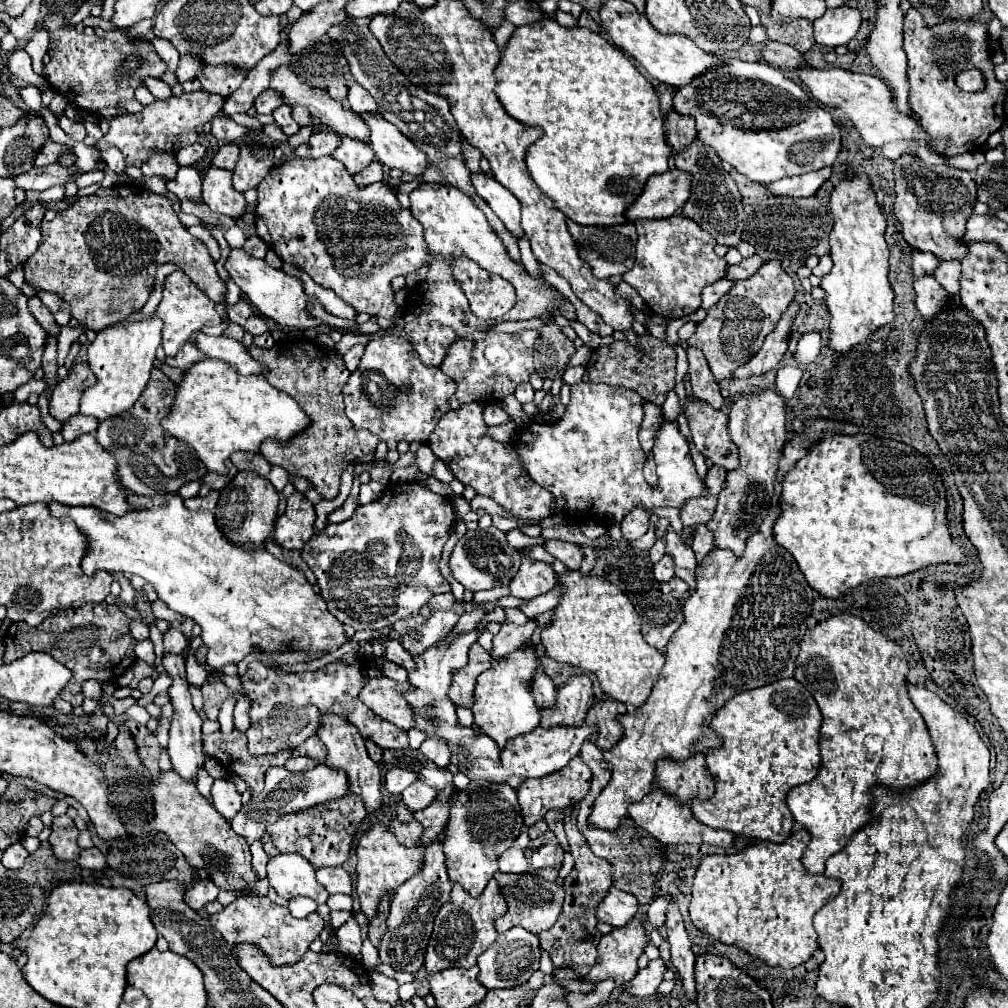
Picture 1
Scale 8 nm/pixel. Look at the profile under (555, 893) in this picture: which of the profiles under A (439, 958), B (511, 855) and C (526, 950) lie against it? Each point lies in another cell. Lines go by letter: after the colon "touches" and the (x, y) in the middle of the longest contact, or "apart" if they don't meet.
A: touches (505, 902)
B: touches (511, 872)
C: touches (522, 927)

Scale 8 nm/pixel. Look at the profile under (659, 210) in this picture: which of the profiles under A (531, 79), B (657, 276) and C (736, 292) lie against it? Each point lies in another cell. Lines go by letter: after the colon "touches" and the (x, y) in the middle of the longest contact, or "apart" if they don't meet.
A: touches (641, 192)
B: touches (656, 218)
C: apart

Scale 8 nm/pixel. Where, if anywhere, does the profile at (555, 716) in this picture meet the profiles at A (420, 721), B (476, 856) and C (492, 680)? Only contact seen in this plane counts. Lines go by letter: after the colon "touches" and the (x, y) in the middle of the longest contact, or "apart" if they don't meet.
A: apart
B: apart
C: touches (539, 716)

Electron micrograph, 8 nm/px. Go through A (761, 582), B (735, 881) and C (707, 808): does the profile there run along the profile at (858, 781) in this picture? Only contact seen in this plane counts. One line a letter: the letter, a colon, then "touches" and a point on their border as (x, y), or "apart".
A: touches (797, 653)
B: touches (803, 853)
C: touches (818, 746)

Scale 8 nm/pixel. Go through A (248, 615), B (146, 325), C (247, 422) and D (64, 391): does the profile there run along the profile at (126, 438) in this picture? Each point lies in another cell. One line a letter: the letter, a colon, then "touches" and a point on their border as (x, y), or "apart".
A: touches (151, 496)
B: touches (134, 402)
C: touches (178, 438)
D: apart

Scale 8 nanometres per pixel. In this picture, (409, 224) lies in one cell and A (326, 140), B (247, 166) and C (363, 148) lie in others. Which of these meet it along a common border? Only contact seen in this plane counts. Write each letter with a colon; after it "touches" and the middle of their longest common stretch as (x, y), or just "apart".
A: touches (311, 158)
B: touches (265, 176)
C: touches (343, 164)

